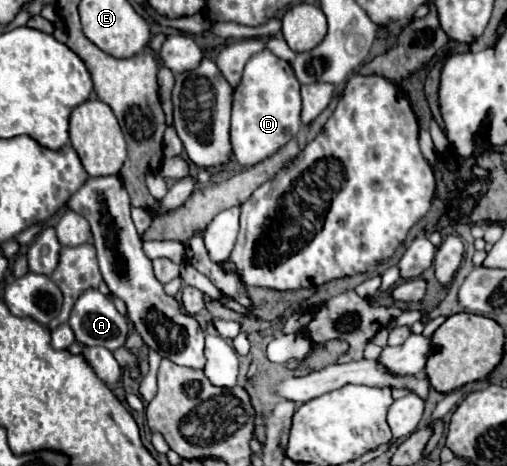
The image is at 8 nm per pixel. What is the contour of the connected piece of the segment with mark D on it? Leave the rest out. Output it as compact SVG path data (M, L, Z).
M268 48L250 56L244 66L240 86L234 90L232 106L232 152L242 166L254 166L270 158L278 148L292 140L300 130L298 112L302 110L300 82L294 76L292 66L274 56Z

